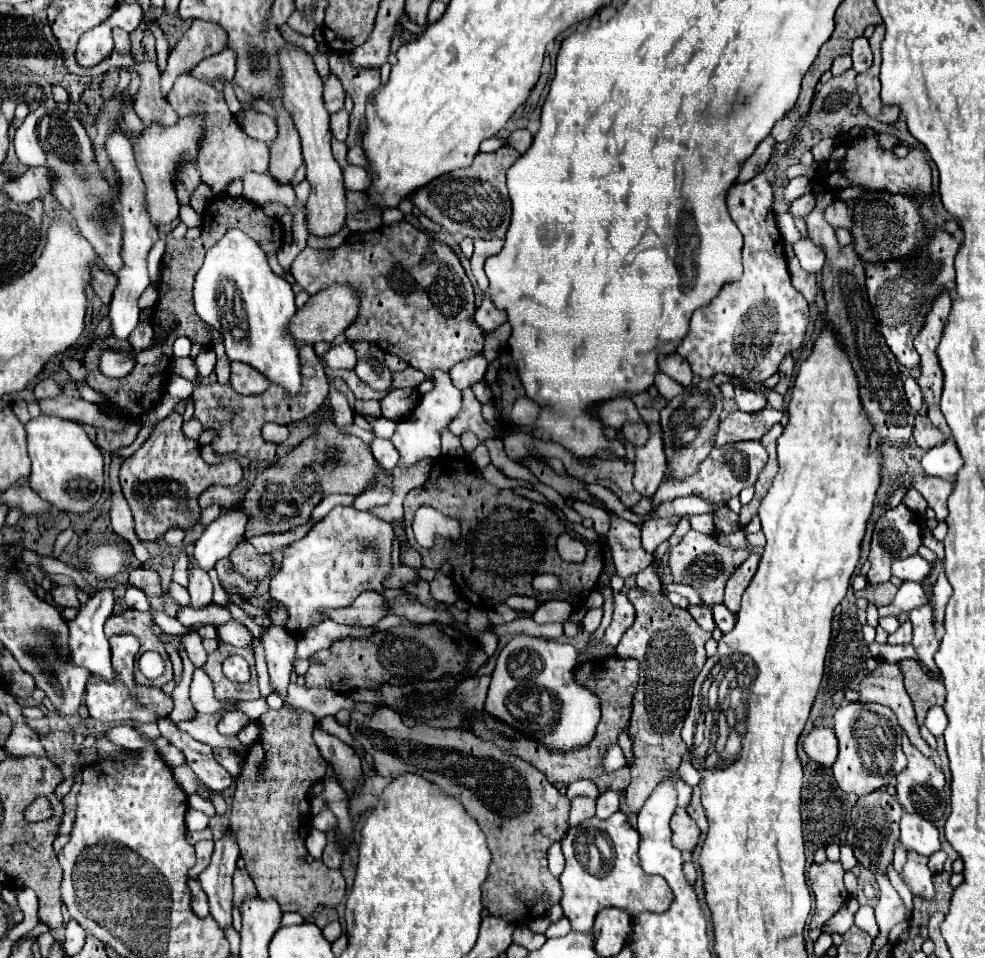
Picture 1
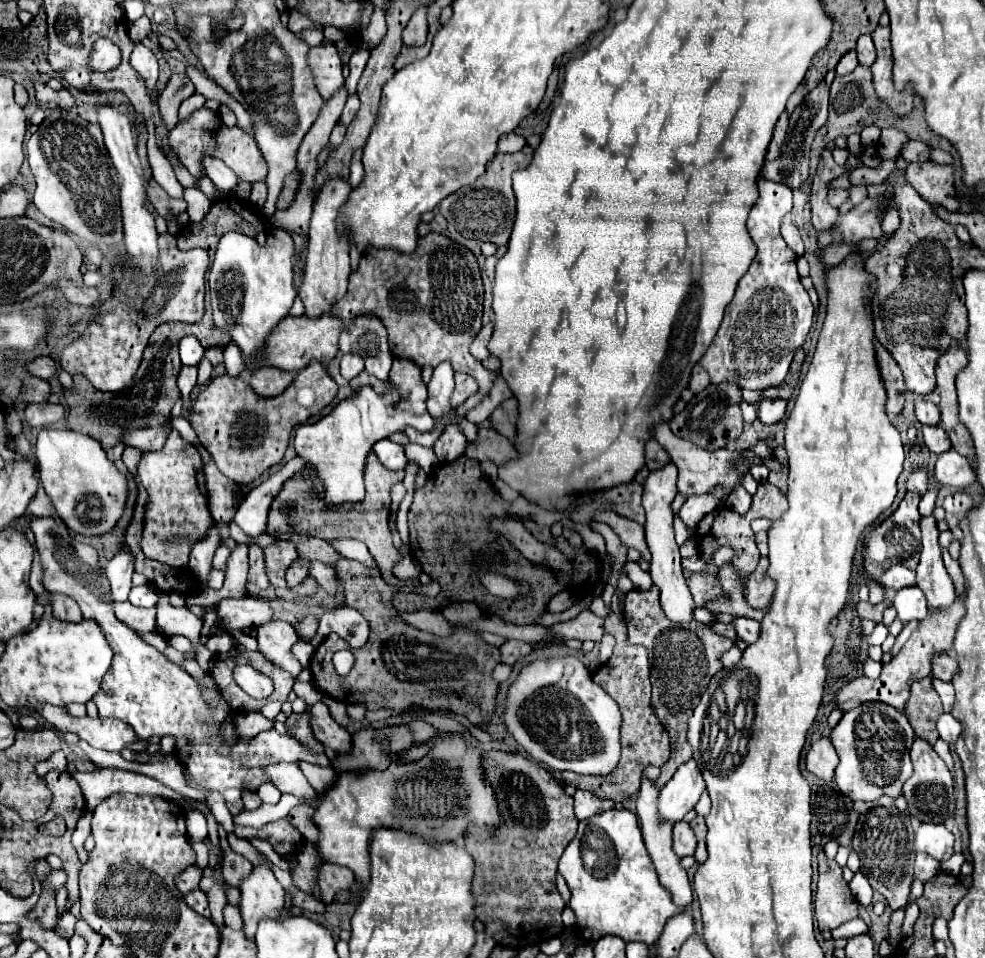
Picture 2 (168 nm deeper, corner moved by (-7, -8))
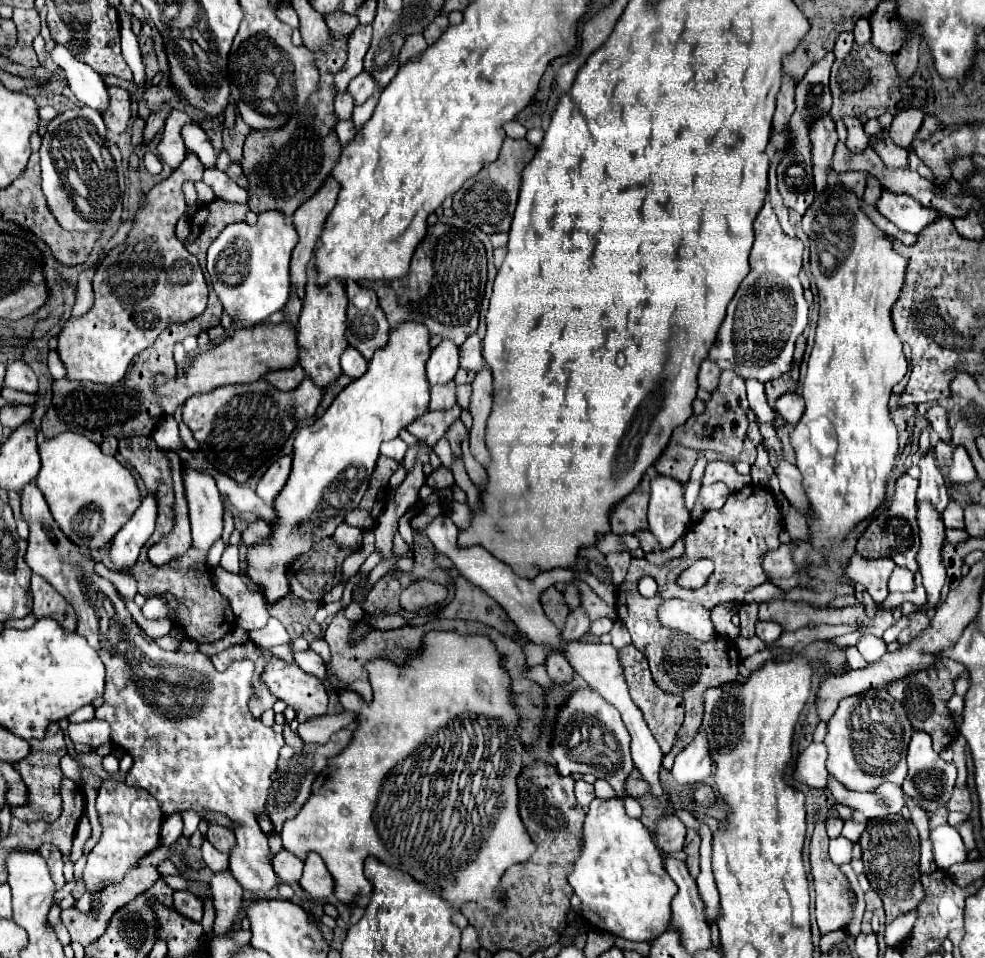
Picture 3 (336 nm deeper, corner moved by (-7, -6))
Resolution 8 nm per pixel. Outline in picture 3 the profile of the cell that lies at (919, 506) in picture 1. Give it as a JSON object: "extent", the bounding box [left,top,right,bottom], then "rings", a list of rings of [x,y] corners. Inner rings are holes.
{"extent":[943,504,965,528],"rings":[[[949,504],[947,510],[943,512],[943,518],[945,518],[945,526],[947,528],[963,528],[965,526],[963,510],[957,504]]]}

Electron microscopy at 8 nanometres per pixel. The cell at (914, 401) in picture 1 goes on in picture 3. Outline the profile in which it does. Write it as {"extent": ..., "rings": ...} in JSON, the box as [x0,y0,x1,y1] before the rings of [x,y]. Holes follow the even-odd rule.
{"extent":[927,406,951,442],"rings":[[[933,406],[933,408],[929,408],[927,418],[929,418],[929,424],[935,428],[935,432],[939,434],[939,438],[943,442],[951,442],[951,430],[949,430],[949,424],[947,424],[947,412],[941,406]]]}

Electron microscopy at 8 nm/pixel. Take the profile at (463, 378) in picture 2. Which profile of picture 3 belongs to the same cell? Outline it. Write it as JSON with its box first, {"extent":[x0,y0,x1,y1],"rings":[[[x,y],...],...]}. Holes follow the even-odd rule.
{"extent":[429,382,455,410],"rings":[[[447,382],[443,386],[431,386],[429,410],[445,410],[455,404],[455,382]]]}

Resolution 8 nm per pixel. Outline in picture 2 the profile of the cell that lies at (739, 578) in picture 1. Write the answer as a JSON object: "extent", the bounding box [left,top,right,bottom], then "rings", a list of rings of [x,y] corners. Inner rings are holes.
{"extent":[745,558,775,610],"rings":[[[761,558],[755,572],[749,574],[747,578],[747,586],[745,586],[745,602],[755,608],[755,610],[763,610],[767,608],[769,600],[771,600],[771,594],[775,590],[775,584],[765,576],[765,570],[767,570],[769,562],[767,558]]]}

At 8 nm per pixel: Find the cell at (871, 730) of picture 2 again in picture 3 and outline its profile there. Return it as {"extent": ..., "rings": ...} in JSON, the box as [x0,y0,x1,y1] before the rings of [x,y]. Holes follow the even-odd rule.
{"extent":[823,690,911,790],"rings":[[[865,690],[839,702],[835,714],[827,722],[827,734],[823,744],[827,746],[827,772],[837,778],[849,790],[873,790],[875,768],[879,786],[879,768],[883,768],[881,782],[901,784],[907,776],[907,746],[911,740],[911,724],[899,700],[891,698],[887,690]]]}

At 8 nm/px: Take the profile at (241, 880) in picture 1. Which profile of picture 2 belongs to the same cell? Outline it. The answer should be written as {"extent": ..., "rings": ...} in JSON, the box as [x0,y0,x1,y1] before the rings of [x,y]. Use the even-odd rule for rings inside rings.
{"extent":[219,826,251,888],"rings":[[[219,826],[219,840],[221,840],[221,846],[225,848],[225,858],[223,858],[223,878],[235,886],[235,888],[241,888],[241,882],[249,876],[251,872],[251,862],[235,852],[231,852],[229,844],[227,844],[227,832]]]}

